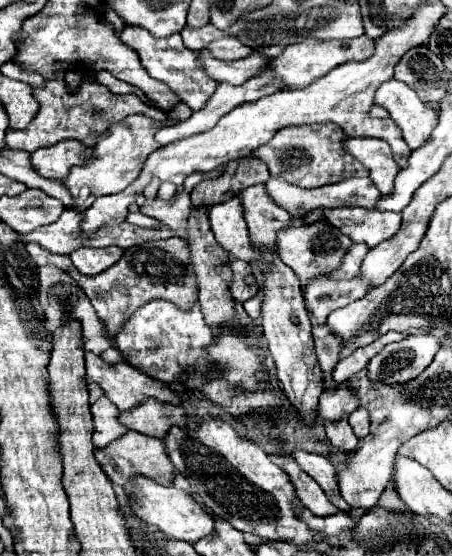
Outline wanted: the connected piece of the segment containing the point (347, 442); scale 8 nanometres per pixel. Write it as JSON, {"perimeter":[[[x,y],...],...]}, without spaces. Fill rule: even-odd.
{"perimeter":[[[347,416],[341,418],[341,420],[335,422],[335,424],[327,424],[325,430],[327,430],[327,438],[331,440],[331,444],[333,444],[337,450],[353,452],[353,450],[359,446],[357,436],[353,434],[351,426],[347,424]]]}

